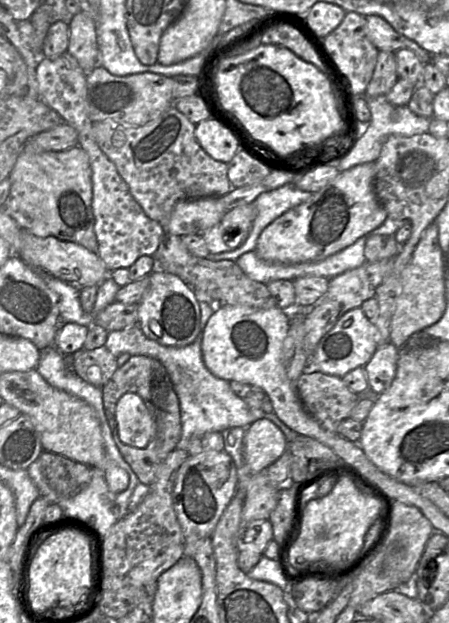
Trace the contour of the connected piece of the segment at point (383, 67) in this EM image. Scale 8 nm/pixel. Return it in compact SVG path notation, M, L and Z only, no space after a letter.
M379 51L377 57L377 63L372 75L372 78L366 88L364 95L357 95L357 96L365 96L366 102L368 98L375 98L381 95L387 95L390 90L393 88L395 83L398 80L397 74L397 62L395 52L391 51Z

